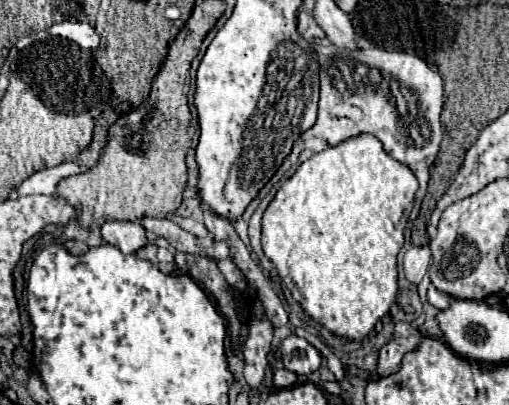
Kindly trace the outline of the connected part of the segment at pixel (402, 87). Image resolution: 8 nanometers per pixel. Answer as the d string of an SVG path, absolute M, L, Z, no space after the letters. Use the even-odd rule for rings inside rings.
M316 45L320 63L320 107L316 125L302 139L320 137L328 145L340 145L360 133L378 137L384 151L396 161L408 165L420 187L416 191L416 209L426 193L428 171L436 159L442 141L440 111L444 103L442 77L420 57L402 51L382 51L380 47L362 47L360 51L342 51L334 45Z

